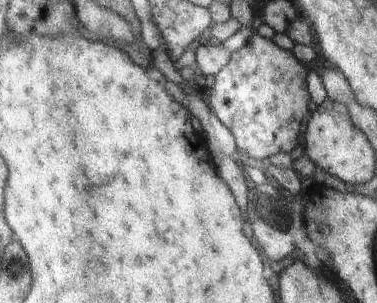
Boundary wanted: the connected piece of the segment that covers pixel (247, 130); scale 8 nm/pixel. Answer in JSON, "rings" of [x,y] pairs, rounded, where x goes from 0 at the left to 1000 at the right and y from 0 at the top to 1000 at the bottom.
{"rings":[[[682,106],[653,119],[653,142],[615,175],[610,205],[578,248],[568,281],[541,304],[554,317],[549,337],[578,396],[610,429],[637,498],[663,521],[703,535],[721,508],[737,502],[775,505],[790,475],[796,409],[817,370],[817,290],[812,290],[812,224],[775,168],[743,158],[721,129],[695,122]]]}

